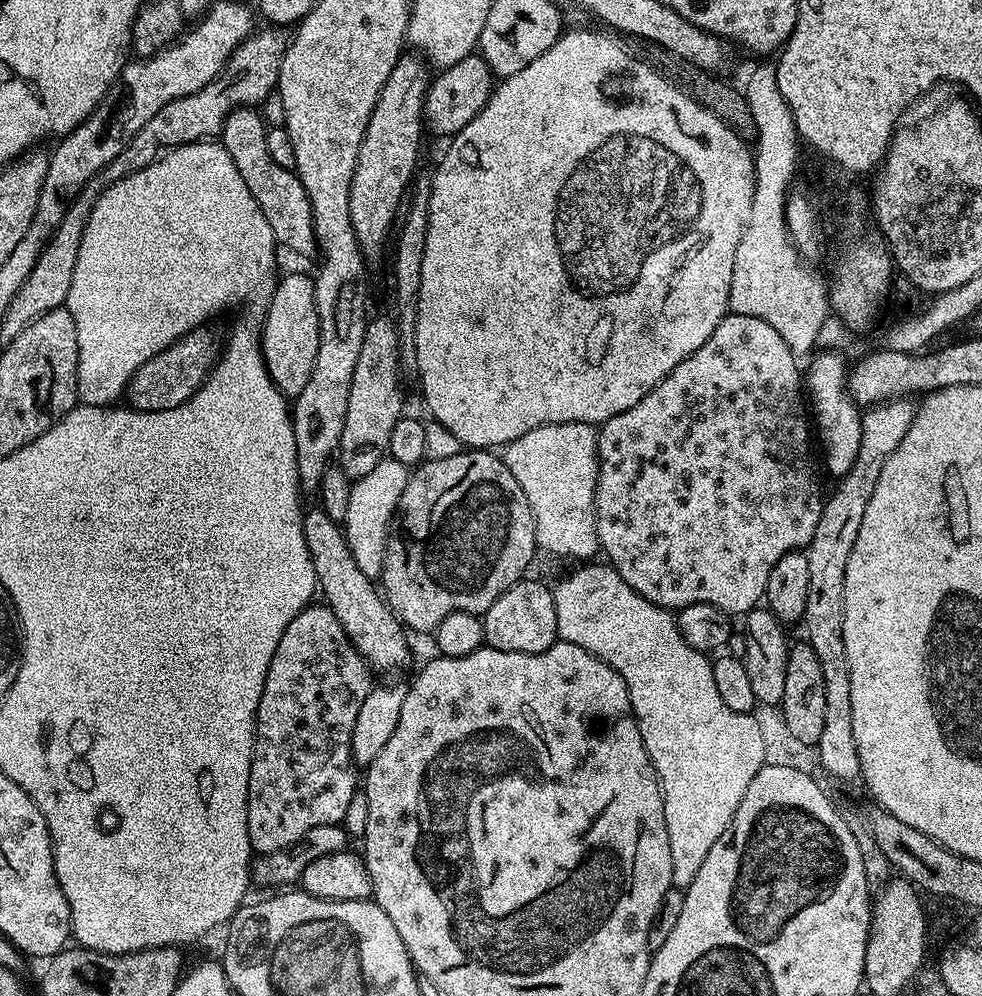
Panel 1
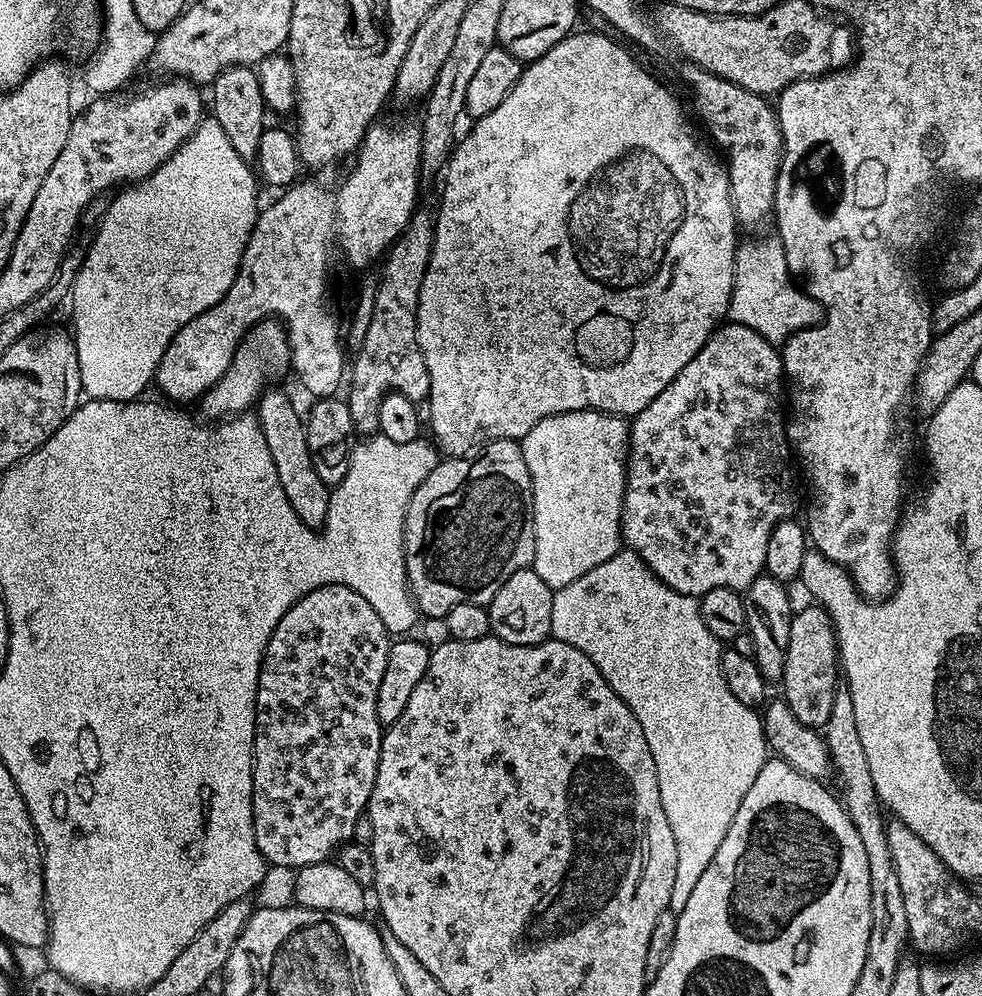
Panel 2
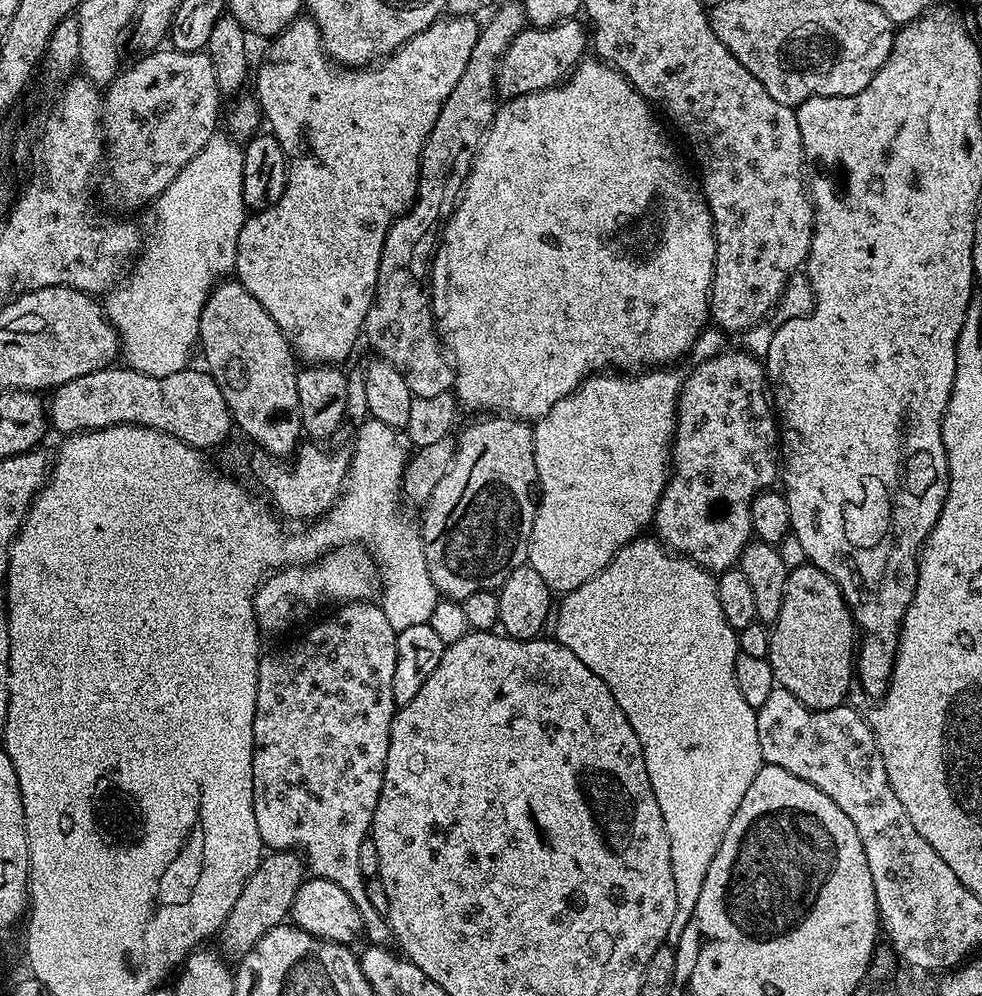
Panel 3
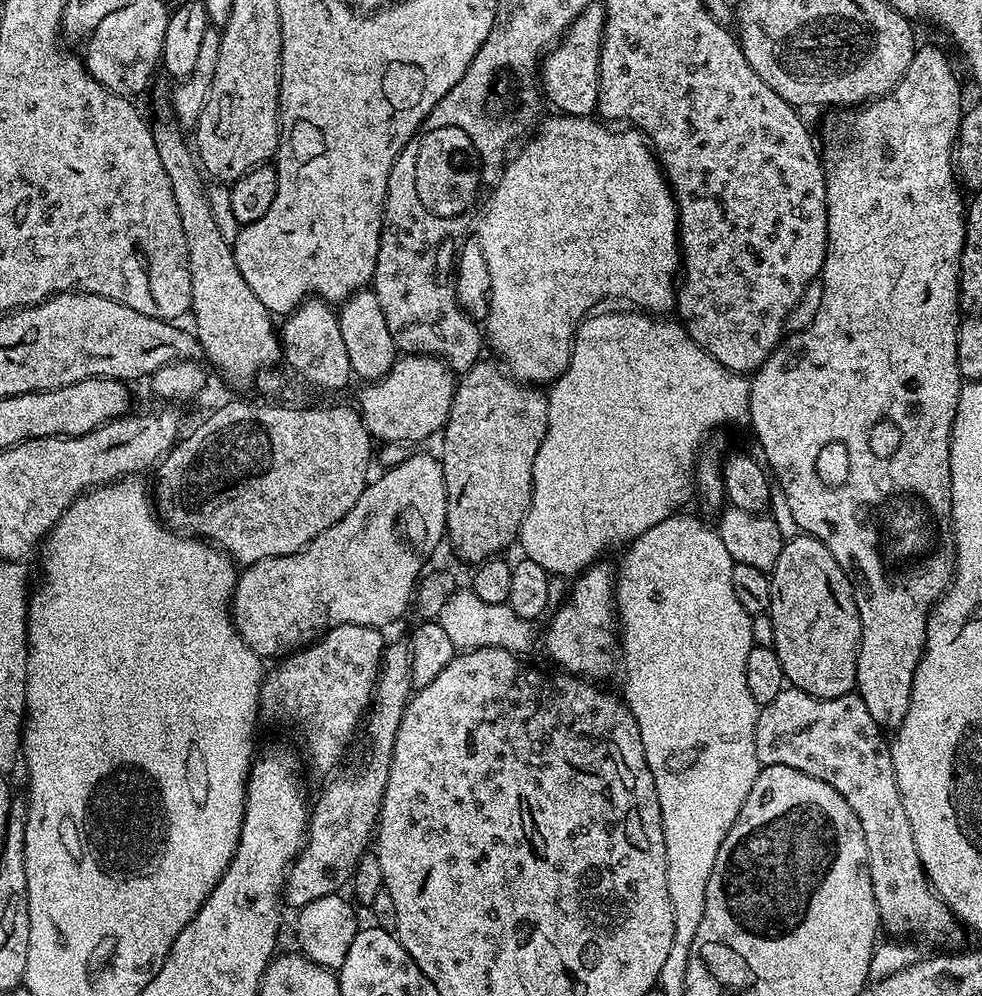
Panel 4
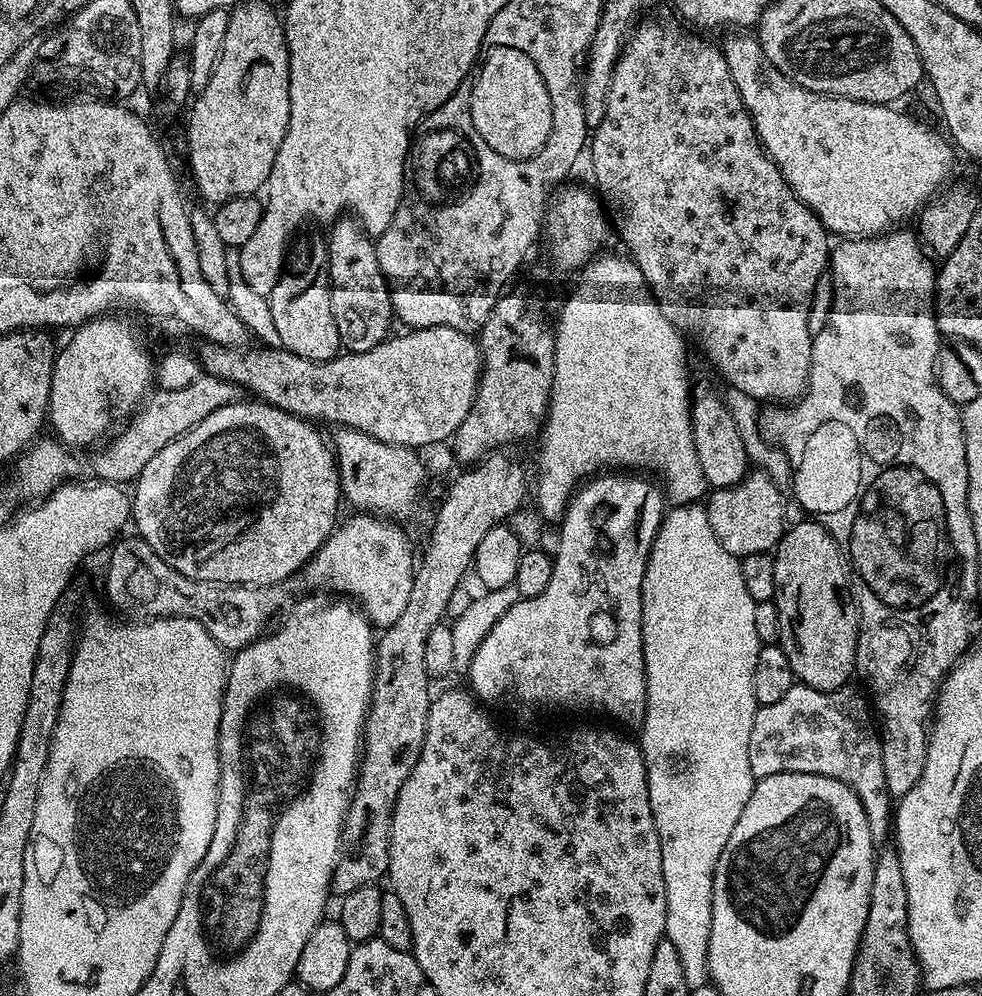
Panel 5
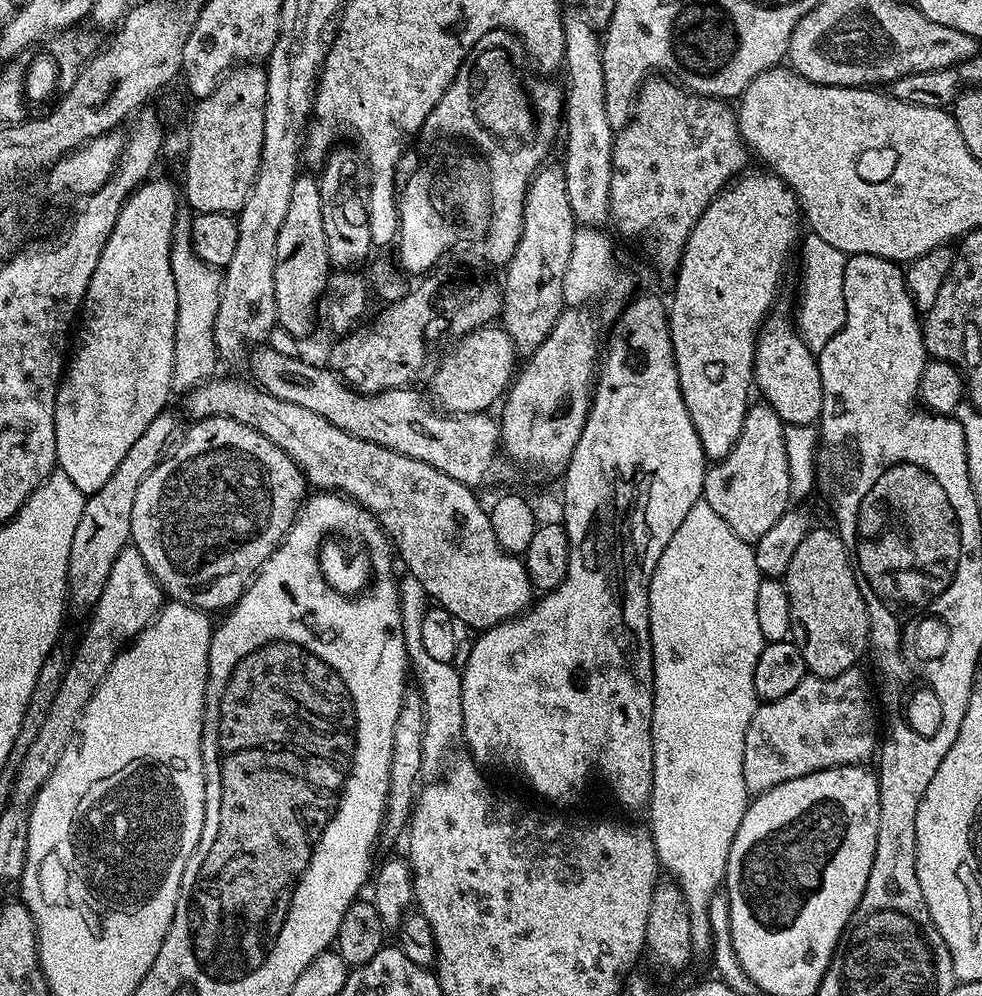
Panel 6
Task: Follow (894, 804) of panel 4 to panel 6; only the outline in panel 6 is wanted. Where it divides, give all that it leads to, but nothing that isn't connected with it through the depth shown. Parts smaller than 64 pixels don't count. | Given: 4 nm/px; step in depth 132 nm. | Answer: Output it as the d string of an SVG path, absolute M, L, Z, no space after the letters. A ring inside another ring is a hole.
M859 667L846 670L842 674L838 674L834 678L818 678L811 674L805 675L802 682L798 682L798 686L794 686L794 690L790 690L790 694L786 694L786 698L778 698L771 702L764 702L759 705L754 714L754 718L750 718L750 726L746 730L746 746L742 754L742 778L746 778L746 786L749 793L759 794L770 790L774 786L778 786L782 782L790 782L799 776L805 776L811 772L817 772L823 768L837 768L843 764L864 764L868 759L875 757L878 752L878 732L876 736L876 708L872 705L872 700L868 697L868 680L860 673Z

